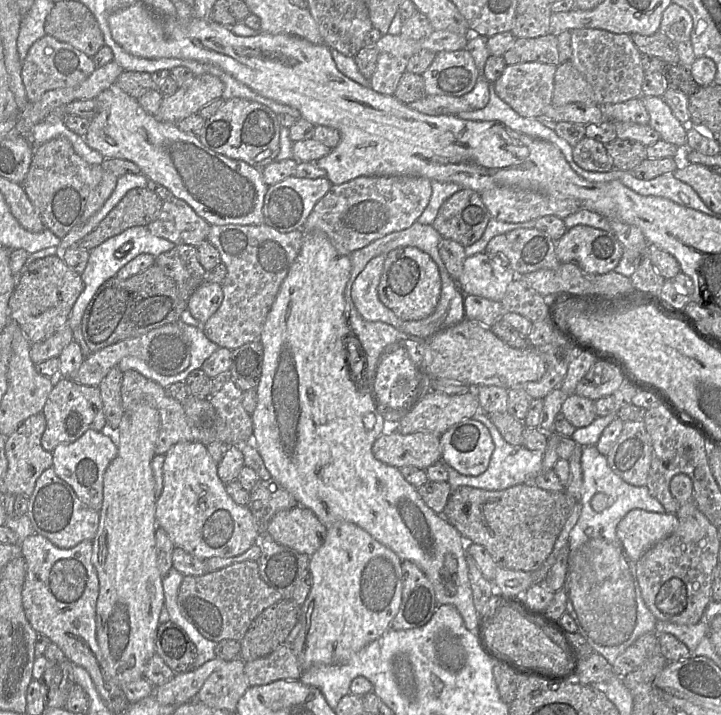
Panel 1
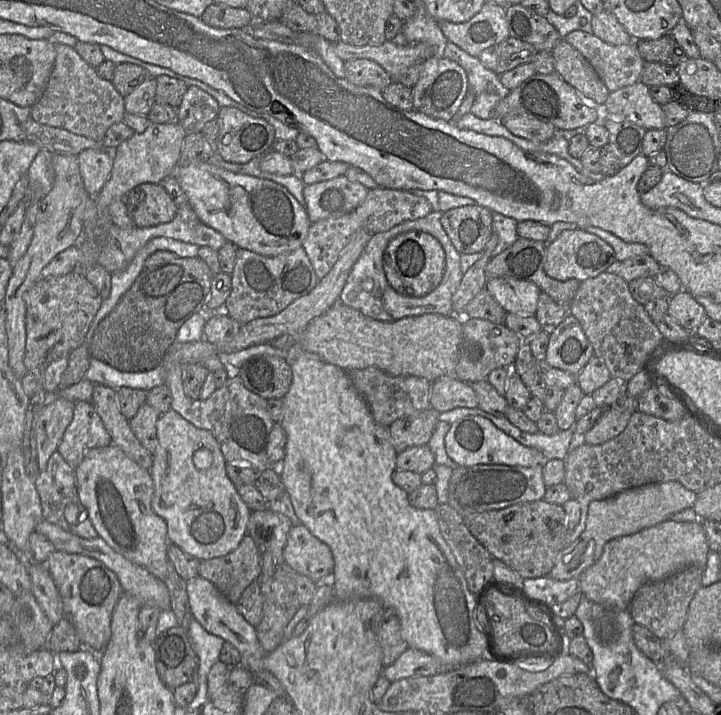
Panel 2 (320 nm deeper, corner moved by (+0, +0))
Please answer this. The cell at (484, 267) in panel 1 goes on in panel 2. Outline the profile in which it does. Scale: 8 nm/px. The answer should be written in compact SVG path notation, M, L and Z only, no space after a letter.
M498 277L487 279L485 290L507 313L535 316L541 290L534 283Z

